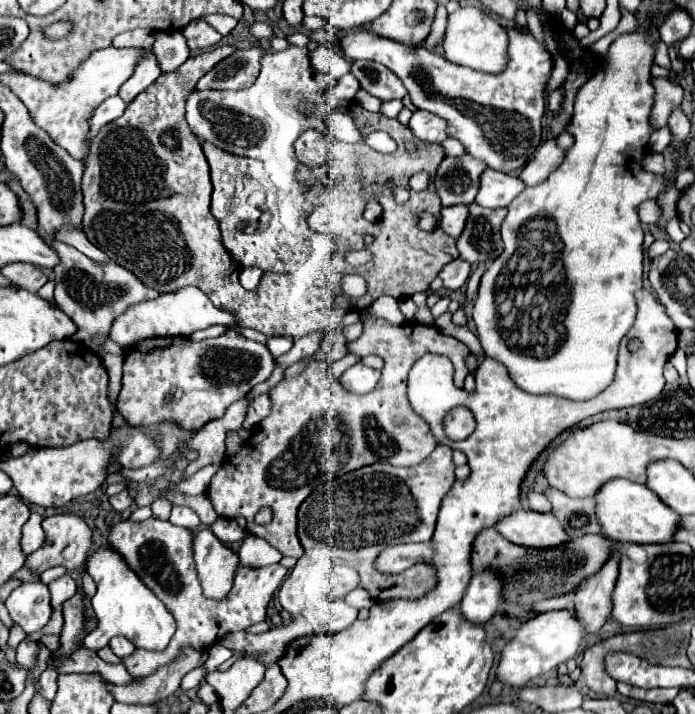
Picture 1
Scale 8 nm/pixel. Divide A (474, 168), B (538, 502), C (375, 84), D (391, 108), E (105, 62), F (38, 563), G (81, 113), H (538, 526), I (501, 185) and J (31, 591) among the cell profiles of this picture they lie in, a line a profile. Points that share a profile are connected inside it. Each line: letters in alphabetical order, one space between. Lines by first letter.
A
B
C
D
E G
F
H
I
J

